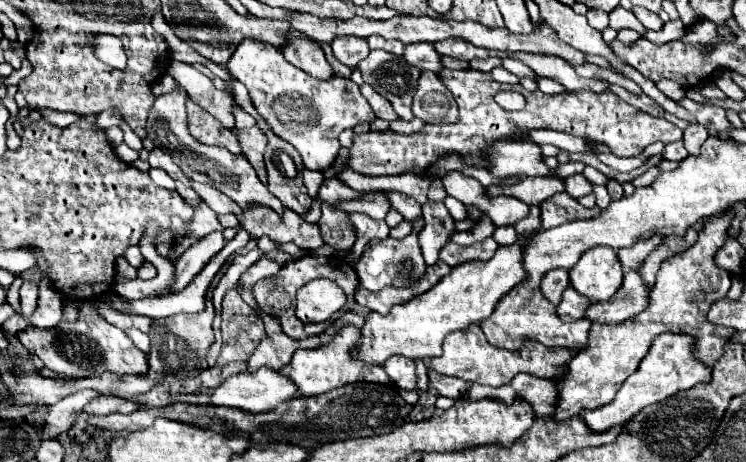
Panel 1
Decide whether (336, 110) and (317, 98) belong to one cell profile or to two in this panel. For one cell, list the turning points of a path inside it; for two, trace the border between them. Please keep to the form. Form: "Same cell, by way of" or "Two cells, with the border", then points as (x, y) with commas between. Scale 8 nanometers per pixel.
Same cell, by way of (326, 109)

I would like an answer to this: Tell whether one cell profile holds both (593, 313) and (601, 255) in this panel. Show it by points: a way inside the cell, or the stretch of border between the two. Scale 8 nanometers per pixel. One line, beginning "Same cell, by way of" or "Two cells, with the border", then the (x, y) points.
Two cells, with the border (591, 302), (601, 302), (604, 300), (609, 300), (612, 296), (614, 296), (614, 294), (620, 289), (620, 286), (622, 285), (624, 268)

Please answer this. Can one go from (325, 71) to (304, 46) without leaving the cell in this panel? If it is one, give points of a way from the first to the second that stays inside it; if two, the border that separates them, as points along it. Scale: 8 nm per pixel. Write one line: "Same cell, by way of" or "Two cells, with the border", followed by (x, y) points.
Same cell, by way of (312, 66)

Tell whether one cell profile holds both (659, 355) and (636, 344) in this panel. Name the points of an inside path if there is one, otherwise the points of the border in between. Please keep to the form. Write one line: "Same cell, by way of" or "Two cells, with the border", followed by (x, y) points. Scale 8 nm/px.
Two cells, with the border (632, 373), (635, 372), (635, 369), (638, 369), (638, 366), (646, 357), (658, 336), (661, 336), (663, 333), (677, 334)

